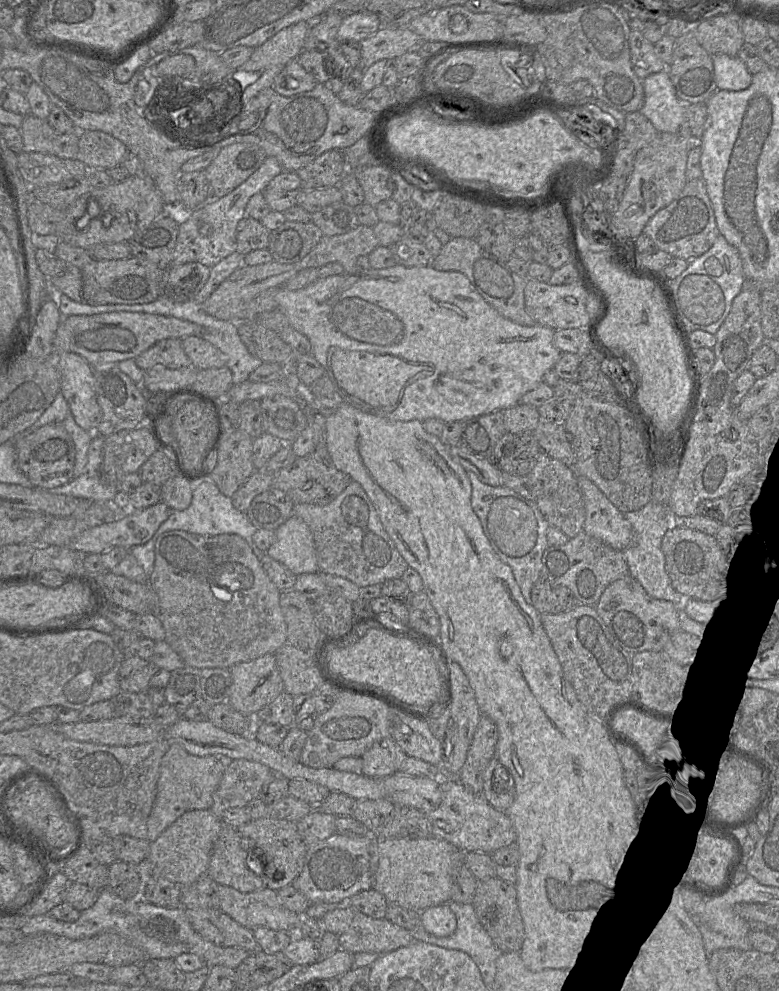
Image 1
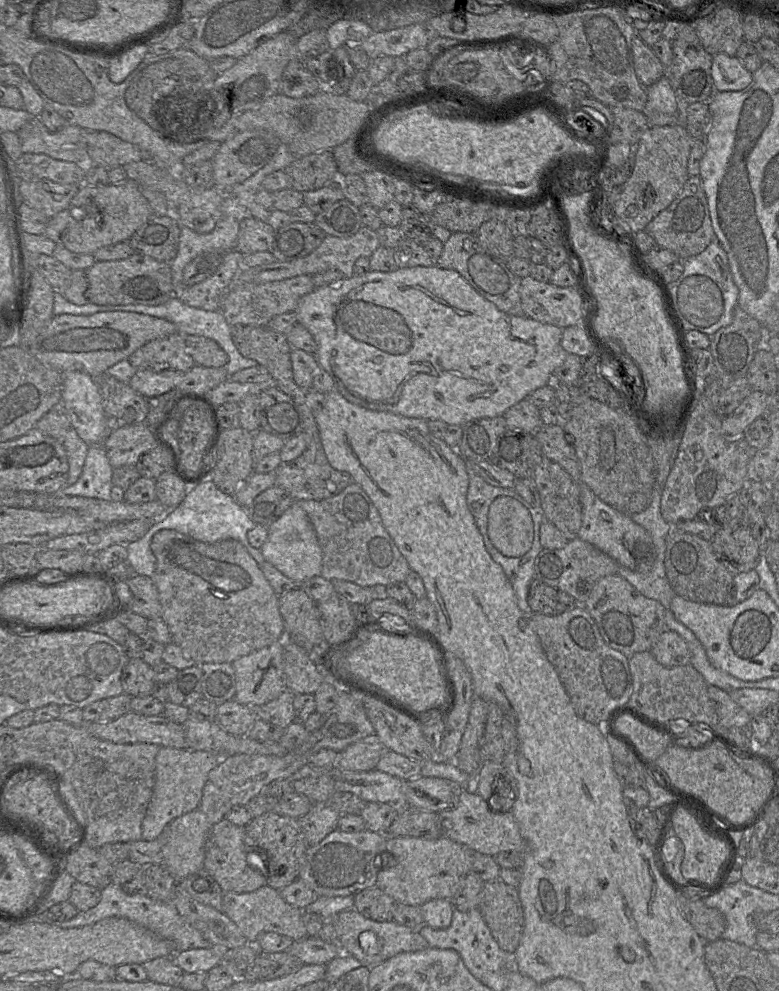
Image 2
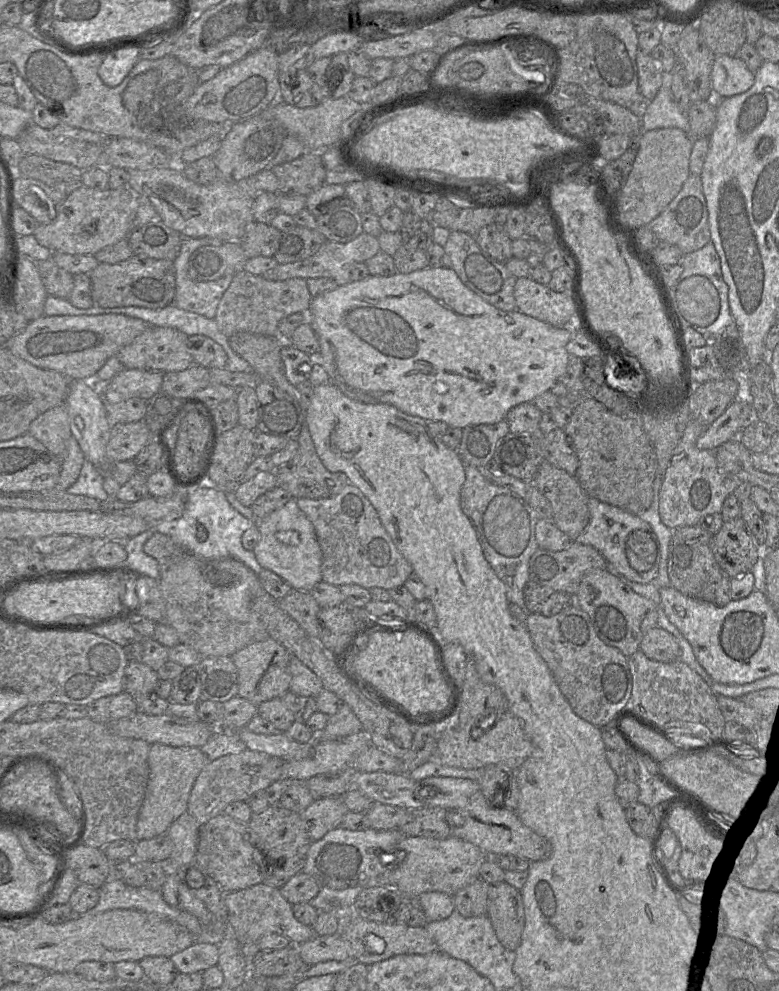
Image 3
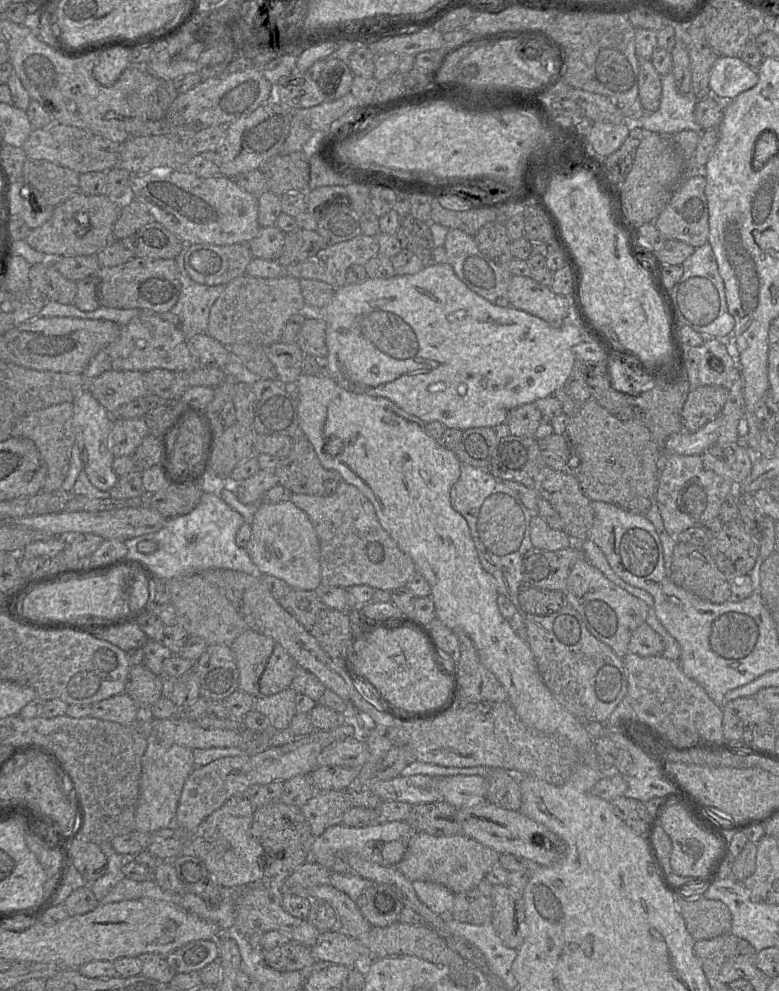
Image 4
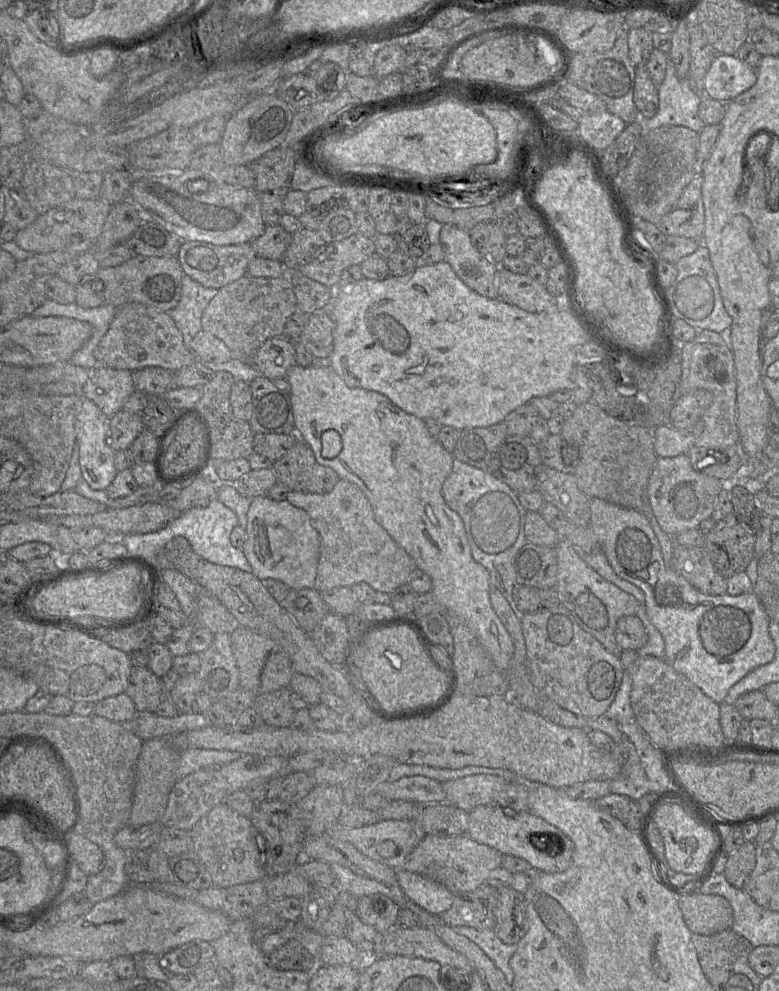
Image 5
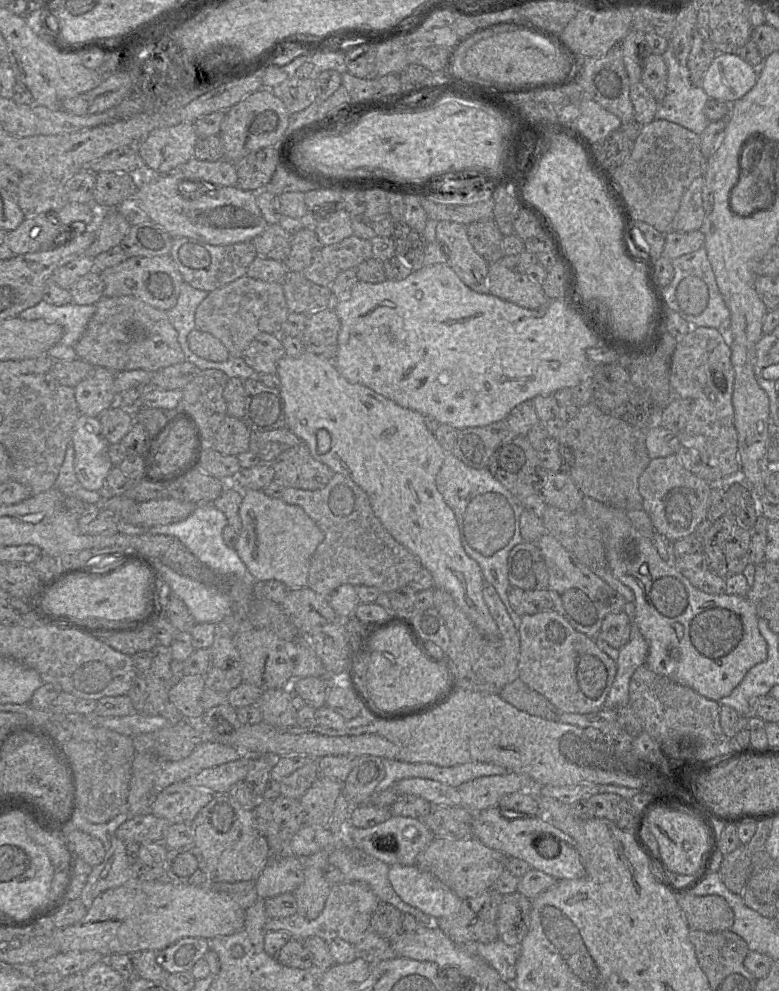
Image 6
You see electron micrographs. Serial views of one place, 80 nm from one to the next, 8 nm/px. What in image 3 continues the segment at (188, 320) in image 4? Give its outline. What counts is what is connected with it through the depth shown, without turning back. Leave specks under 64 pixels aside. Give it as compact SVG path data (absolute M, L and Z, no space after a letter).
M182 237L179 253L173 261L176 282L174 305L176 307L215 319L218 305L234 275L225 275L214 281L195 282L188 275L188 261L196 249L224 242L213 238Z

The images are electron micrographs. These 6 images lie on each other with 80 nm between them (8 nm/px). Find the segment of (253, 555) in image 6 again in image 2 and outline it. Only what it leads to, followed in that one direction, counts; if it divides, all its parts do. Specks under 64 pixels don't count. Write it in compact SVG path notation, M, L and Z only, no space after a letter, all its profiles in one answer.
M294 502L267 529L267 540L260 549L267 562L298 585L321 575L322 549L312 523L297 502Z

